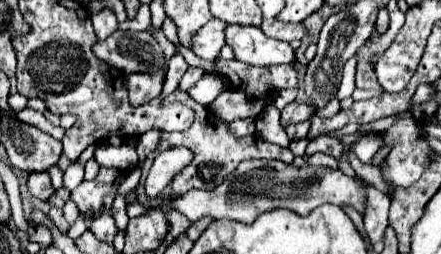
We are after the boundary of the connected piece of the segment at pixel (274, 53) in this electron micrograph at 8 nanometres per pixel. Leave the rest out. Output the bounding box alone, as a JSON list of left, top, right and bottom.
[226,27,296,65]

